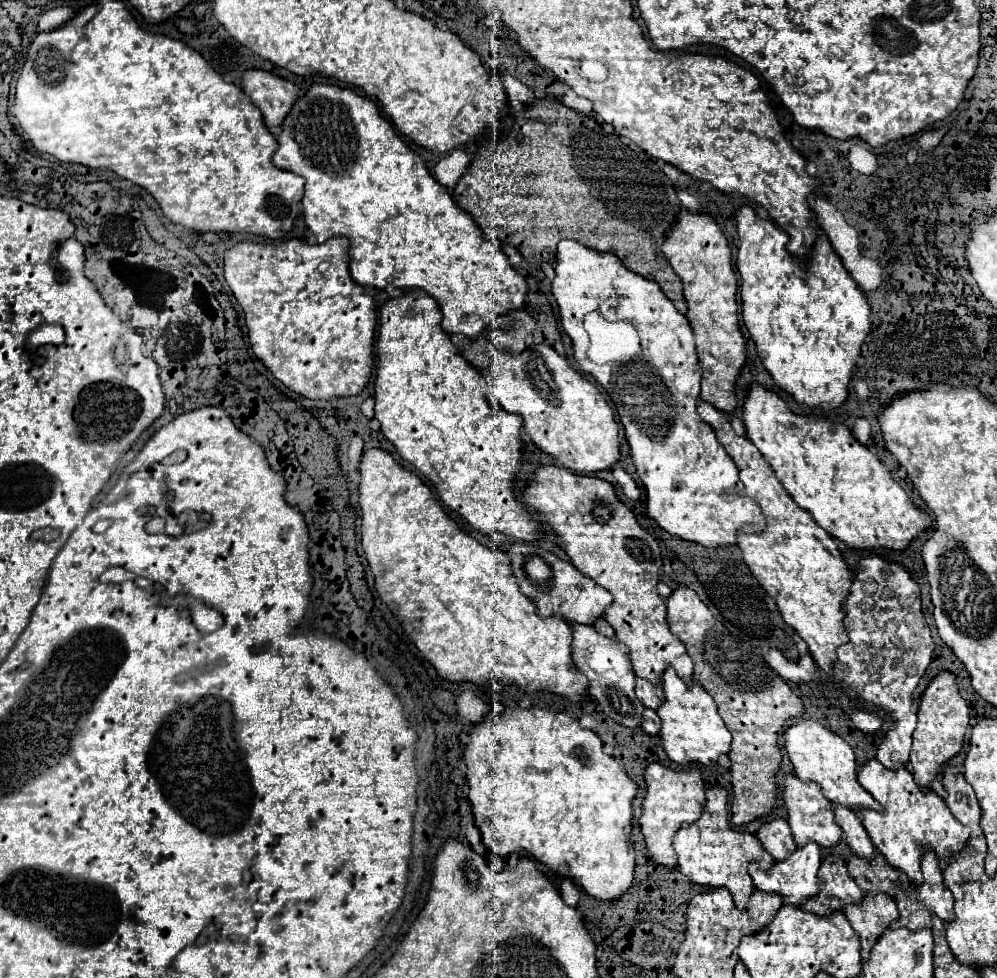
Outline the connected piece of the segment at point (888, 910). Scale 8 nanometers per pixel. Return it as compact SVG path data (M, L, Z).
M865 895L861 905L849 905L843 909L851 927L859 933L861 939L861 959L867 961L875 939L899 917L897 905L887 895Z

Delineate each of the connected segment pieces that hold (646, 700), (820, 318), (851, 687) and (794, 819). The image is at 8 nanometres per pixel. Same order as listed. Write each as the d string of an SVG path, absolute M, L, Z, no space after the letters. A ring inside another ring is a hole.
M637 677L637 697L643 701L645 707L657 709L659 703L663 701L663 691L659 685L653 685L653 683Z
M741 207L737 211L737 271L741 275L741 301L743 301L743 321L757 345L763 367L771 373L777 387L787 391L799 405L799 409L837 409L849 395L849 383L853 377L855 363L861 355L861 345L871 331L869 303L859 291L853 277L849 277L841 259L831 249L825 235L815 243L811 255L811 267L803 269L801 261L787 253L785 245L789 241L787 233L777 231L773 221L759 219L751 207Z
M865 555L857 569L851 593L843 603L849 645L837 649L835 677L845 685L847 693L857 695L865 705L885 709L895 719L895 729L879 745L877 761L897 771L909 763L911 737L917 723L911 695L931 661L935 645L921 611L919 585L901 565L877 555Z
M793 775L785 777L783 801L789 809L789 825L791 825L797 847L803 847L803 843L813 841L823 849L831 849L843 839L843 831L835 823L835 813L833 813L831 801L823 795L823 791L817 787L817 783L803 783L801 779L797 779Z

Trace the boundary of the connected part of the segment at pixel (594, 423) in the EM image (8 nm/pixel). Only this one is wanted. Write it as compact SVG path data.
M537 345L535 349L525 349L521 355L501 353L497 355L493 367L497 379L489 391L499 399L501 407L509 413L523 417L525 433L543 451L559 461L559 465L573 469L575 473L595 473L613 469L619 461L619 425L613 417L611 407L599 393L599 389L583 375L573 371L569 363L549 345Z

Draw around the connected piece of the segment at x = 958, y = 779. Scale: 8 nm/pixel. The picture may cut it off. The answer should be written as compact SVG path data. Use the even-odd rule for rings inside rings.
M947 767L943 773L943 787L949 793L947 807L951 809L955 819L968 826L971 826L971 823L979 823L981 807L977 803L973 787L965 781L961 769Z

